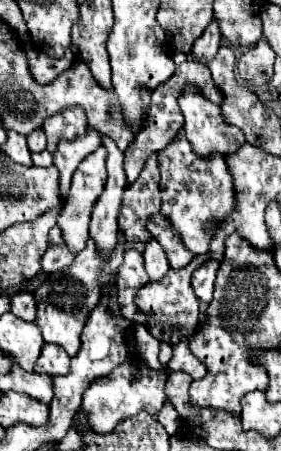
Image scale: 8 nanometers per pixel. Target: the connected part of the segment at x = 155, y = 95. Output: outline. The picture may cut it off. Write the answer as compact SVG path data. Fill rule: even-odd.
M189 55L185 63L181 63L181 65L175 67L173 77L169 77L165 83L157 85L157 89L153 89L153 93L151 93L151 111L149 111L147 127L135 135L133 143L131 143L131 145L127 147L127 151L125 151L125 175L127 175L127 183L129 183L129 185L139 177L139 173L141 173L141 169L143 169L147 157L149 157L151 153L161 151L169 141L173 141L173 137L175 137L175 135L179 133L179 129L183 127L183 117L181 117L181 109L179 109L179 105L177 105L177 97L181 95L181 89L183 89L185 83L189 83L189 81L197 81L197 85L201 85L201 89L205 89L205 97L209 97L209 99L211 99L213 103L217 103L217 105L221 103L221 93L219 93L219 89L213 85L213 79L211 79L209 69L207 69L205 65L201 65L201 63L197 63L197 61Z

